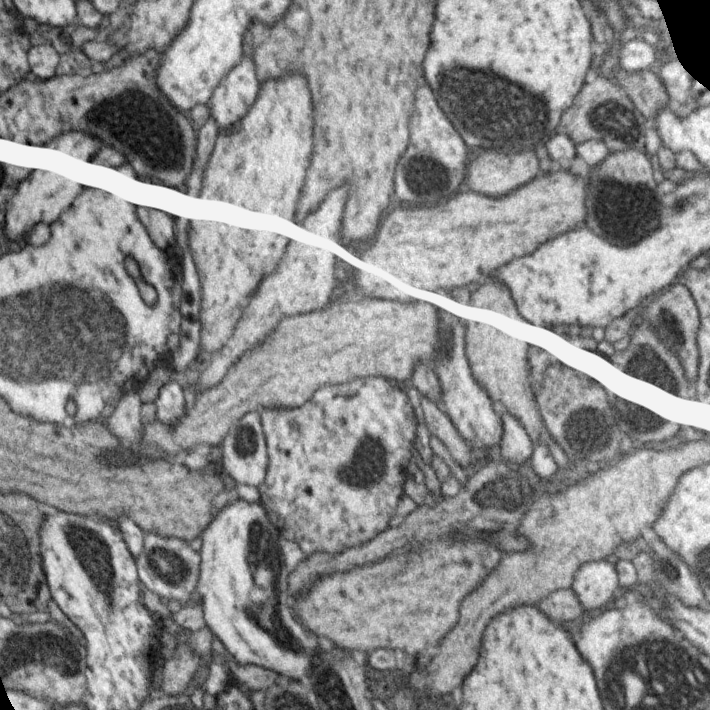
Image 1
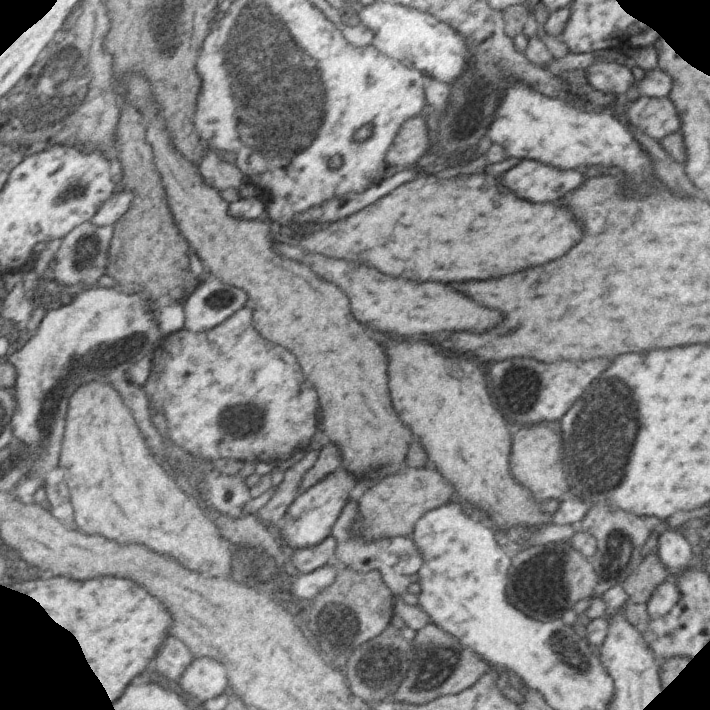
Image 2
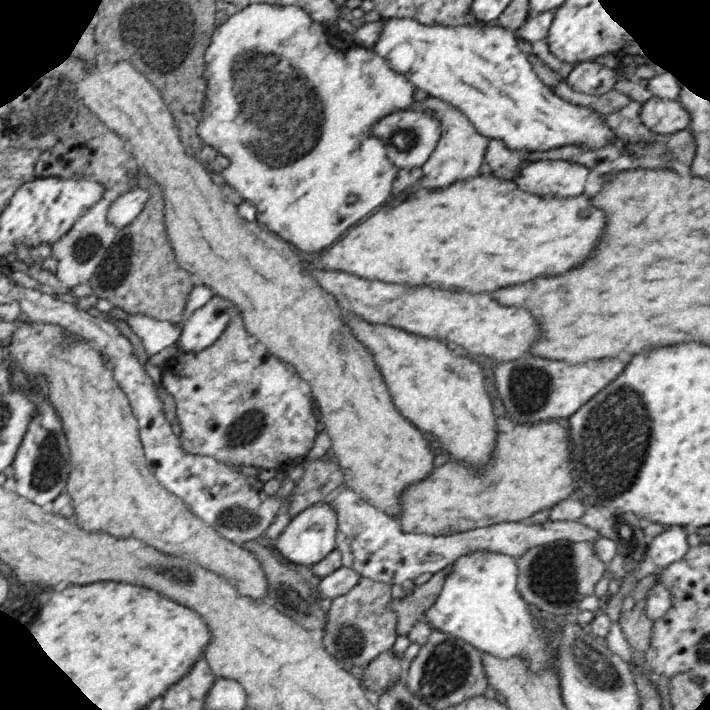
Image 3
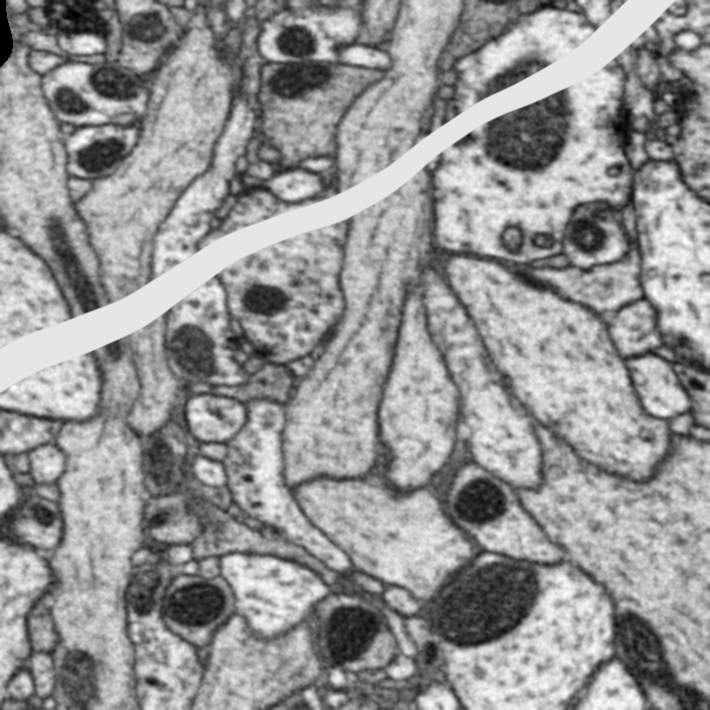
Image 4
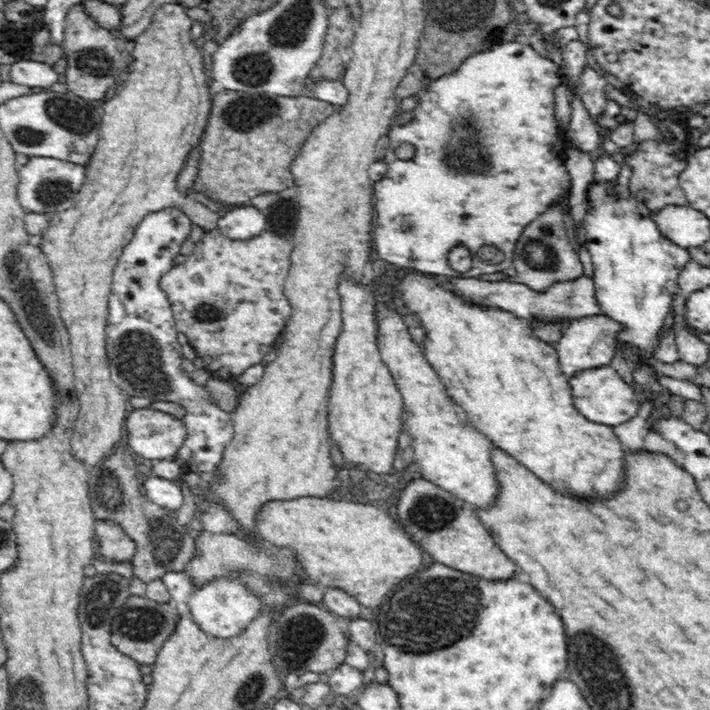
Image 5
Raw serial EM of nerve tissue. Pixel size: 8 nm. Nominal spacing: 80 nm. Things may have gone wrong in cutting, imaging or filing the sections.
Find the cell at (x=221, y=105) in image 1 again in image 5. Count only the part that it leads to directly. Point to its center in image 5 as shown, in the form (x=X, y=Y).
(x=601, y=395)

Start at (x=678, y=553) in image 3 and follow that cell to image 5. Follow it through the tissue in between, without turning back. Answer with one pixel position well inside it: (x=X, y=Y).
(x=380, y=701)

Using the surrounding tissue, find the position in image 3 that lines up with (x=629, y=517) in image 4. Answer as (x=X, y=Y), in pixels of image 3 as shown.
(x=641, y=283)

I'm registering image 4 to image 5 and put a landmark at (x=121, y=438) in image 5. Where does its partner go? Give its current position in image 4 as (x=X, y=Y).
(x=173, y=423)

